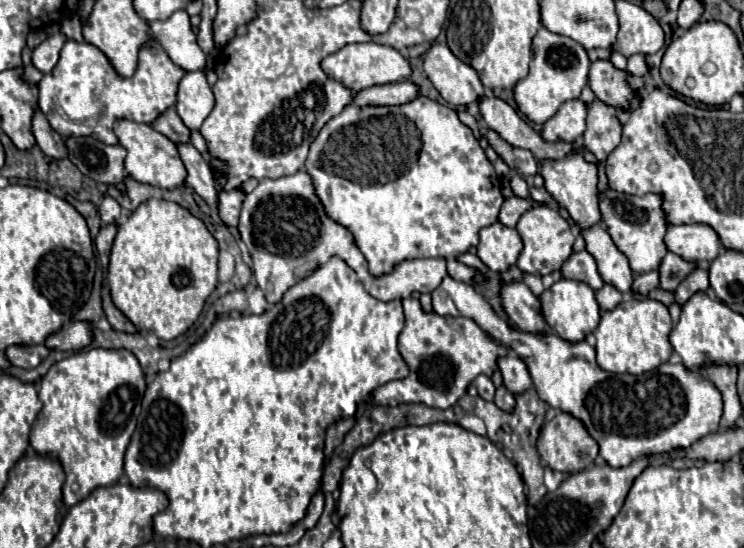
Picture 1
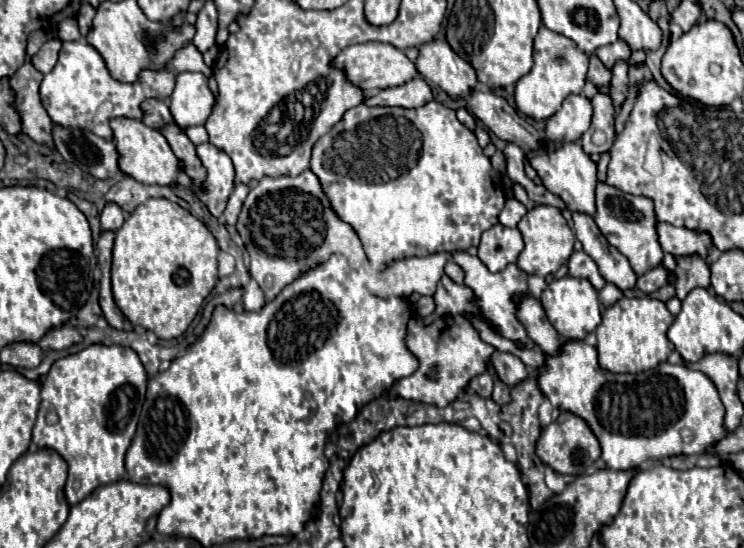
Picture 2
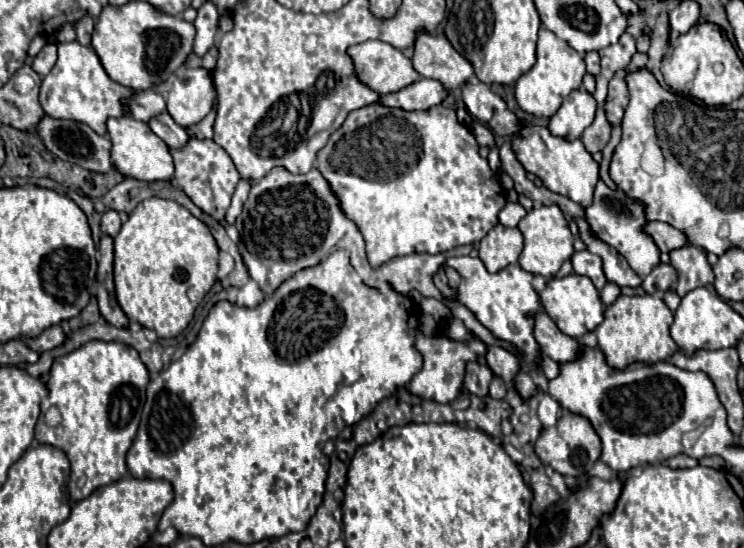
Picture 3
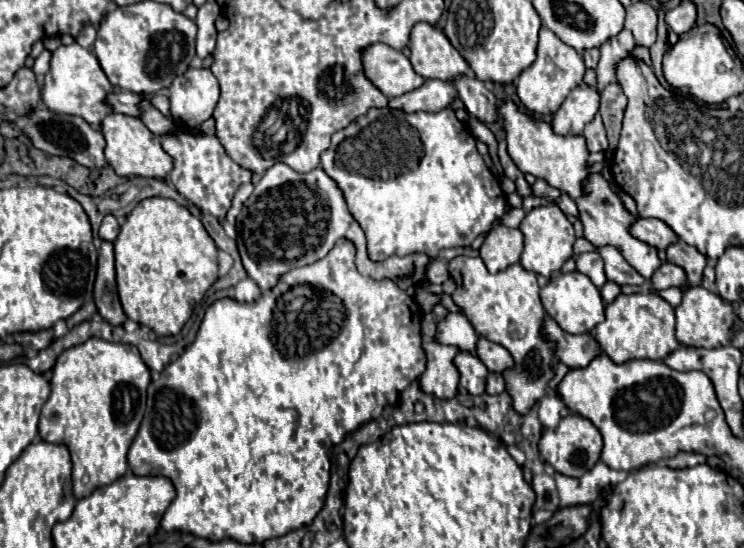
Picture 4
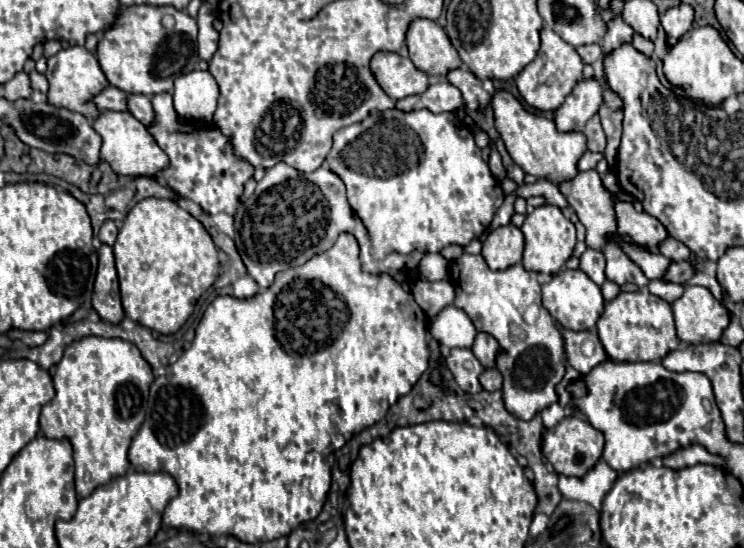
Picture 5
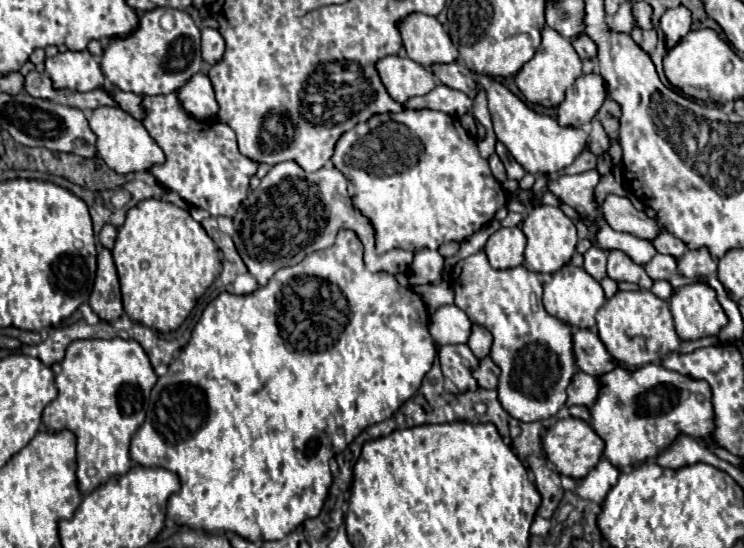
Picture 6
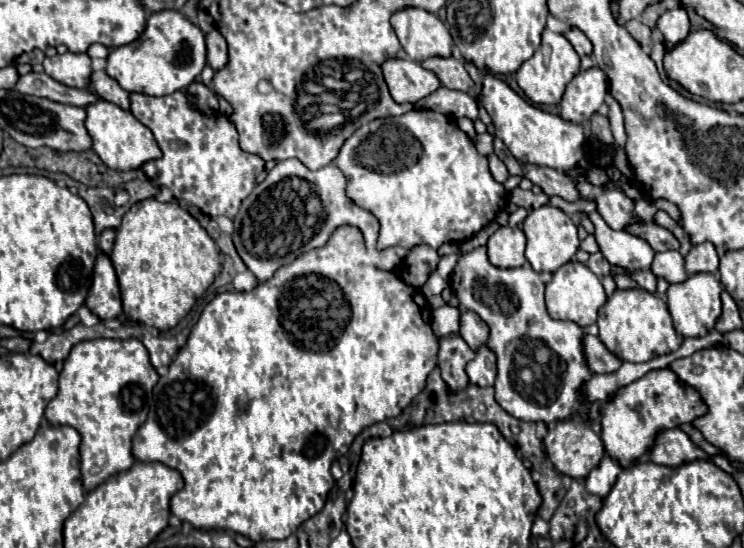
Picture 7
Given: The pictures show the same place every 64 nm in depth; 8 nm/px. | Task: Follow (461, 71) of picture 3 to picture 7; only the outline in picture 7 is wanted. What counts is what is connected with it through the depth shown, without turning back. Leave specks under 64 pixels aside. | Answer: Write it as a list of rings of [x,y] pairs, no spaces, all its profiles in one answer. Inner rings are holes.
[[[404,8],[392,16],[392,26],[414,62],[424,62],[432,56],[452,56],[452,36],[436,14],[422,8]]]

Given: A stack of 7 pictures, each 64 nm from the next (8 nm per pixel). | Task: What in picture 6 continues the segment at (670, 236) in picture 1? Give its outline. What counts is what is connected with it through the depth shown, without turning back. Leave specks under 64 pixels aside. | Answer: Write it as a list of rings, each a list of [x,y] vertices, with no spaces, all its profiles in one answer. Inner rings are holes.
[[[606,196],[602,212],[606,222],[618,232],[628,232],[642,240],[654,240],[660,234],[658,222],[650,218],[646,212],[636,210],[628,198]]]

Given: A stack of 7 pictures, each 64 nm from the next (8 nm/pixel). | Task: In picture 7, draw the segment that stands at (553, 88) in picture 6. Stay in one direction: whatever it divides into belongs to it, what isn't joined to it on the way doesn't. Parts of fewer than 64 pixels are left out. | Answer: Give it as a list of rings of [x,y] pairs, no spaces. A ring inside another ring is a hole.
[[[549,15],[542,32],[541,52],[536,50],[534,56],[526,60],[516,72],[518,86],[522,88],[526,98],[534,104],[558,104],[562,100],[566,84],[580,72],[580,58],[576,56],[572,44],[566,40],[565,30],[566,26],[562,22]]]

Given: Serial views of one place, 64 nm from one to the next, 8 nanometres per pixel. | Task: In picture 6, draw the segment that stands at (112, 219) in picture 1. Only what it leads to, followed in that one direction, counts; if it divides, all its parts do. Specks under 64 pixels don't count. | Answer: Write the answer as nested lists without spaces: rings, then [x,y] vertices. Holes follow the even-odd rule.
[[[106,224],[100,234],[98,234],[98,240],[104,248],[112,248],[114,246],[114,240],[116,240],[116,228],[112,224]]]

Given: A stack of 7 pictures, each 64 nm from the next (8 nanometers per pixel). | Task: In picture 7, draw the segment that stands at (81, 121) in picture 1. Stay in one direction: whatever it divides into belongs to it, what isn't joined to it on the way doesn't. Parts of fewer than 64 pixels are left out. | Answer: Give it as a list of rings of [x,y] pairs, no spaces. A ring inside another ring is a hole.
[[[64,52],[44,60],[44,72],[56,82],[72,88],[88,88],[92,76],[92,60],[88,54]]]

